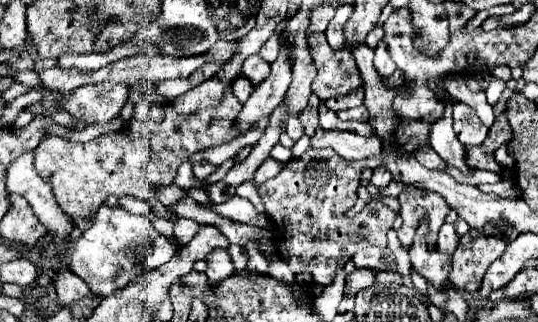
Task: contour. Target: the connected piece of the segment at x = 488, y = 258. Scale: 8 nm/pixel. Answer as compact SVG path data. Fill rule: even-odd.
M488 223L483 231L469 231L467 235L463 235L459 239L457 251L453 253L453 269L449 275L449 281L463 293L475 293L481 285L481 279L485 275L485 271L489 269L489 265L501 257L501 253L505 251L505 243L499 237L499 229L493 229L493 225Z

